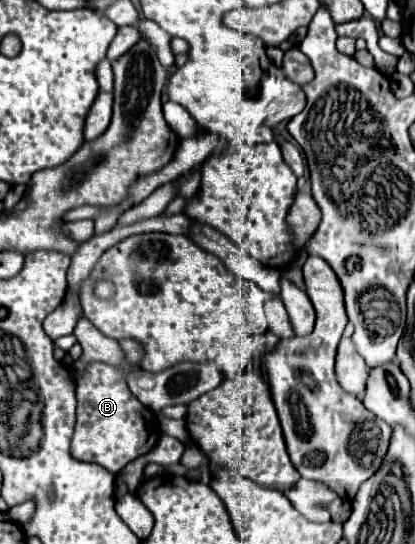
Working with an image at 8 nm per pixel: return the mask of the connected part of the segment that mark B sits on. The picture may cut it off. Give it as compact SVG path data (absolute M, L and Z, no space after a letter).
M93 362L77 382L77 424L71 454L83 462L97 462L117 474L127 462L147 454L159 440L161 424L153 410L133 398L121 366Z

